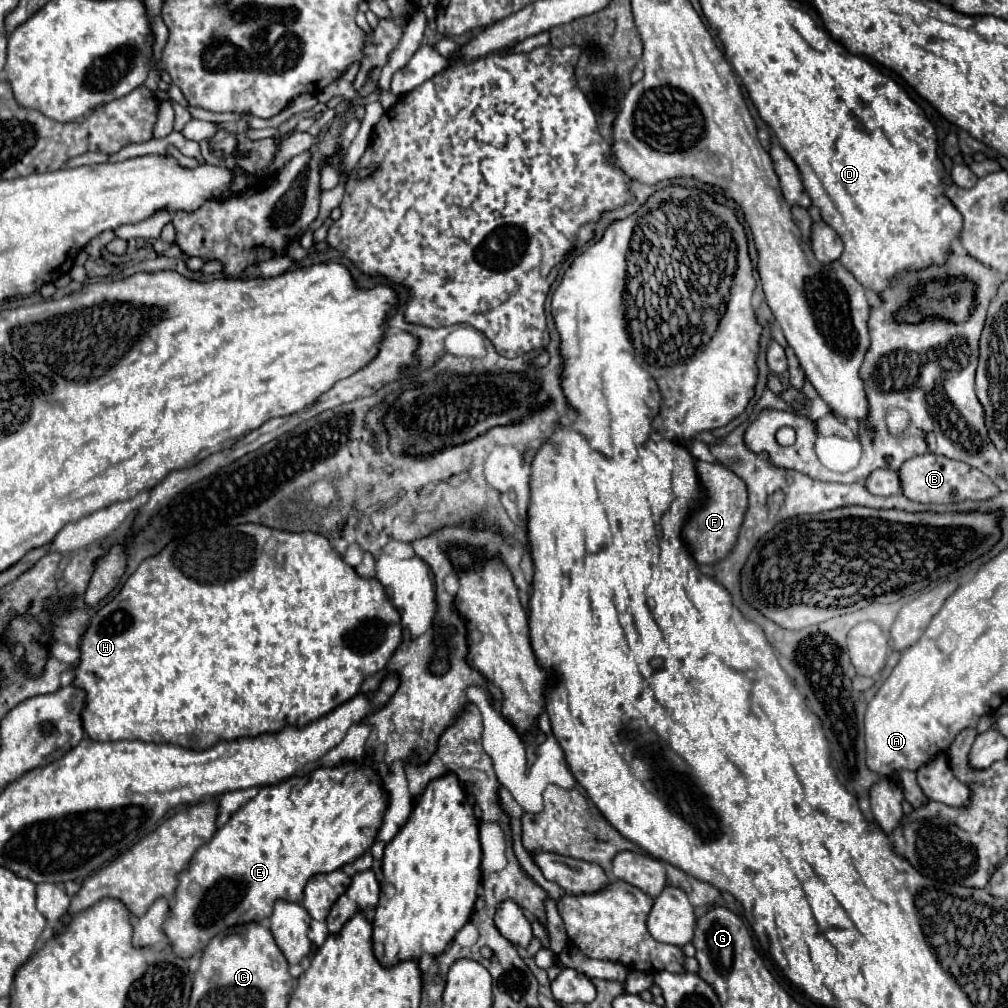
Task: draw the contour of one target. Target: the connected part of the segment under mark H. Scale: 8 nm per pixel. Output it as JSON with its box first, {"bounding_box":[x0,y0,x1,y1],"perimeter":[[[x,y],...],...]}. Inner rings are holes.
{"bounding_box":[75,523,403,751],"perimeter":[[[243,523],[243,525],[227,525],[227,527],[217,527],[213,531],[207,531],[207,533],[191,533],[187,535],[185,539],[175,539],[171,541],[163,553],[155,555],[155,557],[149,557],[147,561],[143,561],[143,565],[139,565],[139,569],[127,579],[127,583],[123,585],[121,593],[109,601],[107,605],[103,605],[91,619],[89,623],[89,629],[85,631],[83,635],[83,641],[81,641],[81,663],[75,671],[75,685],[85,689],[87,693],[87,699],[85,699],[85,709],[83,709],[83,727],[87,731],[87,735],[93,739],[93,741],[145,741],[145,743],[171,743],[171,745],[179,745],[179,747],[185,747],[185,749],[193,749],[193,751],[203,751],[203,749],[209,749],[213,745],[217,745],[219,741],[233,741],[233,739],[241,739],[241,737],[255,737],[255,735],[261,735],[261,733],[277,733],[281,731],[285,725],[295,725],[295,727],[303,727],[327,713],[331,713],[337,705],[349,701],[351,697],[355,697],[355,693],[359,693],[361,689],[361,683],[365,681],[365,677],[369,675],[377,675],[381,673],[391,655],[395,653],[395,649],[401,645],[403,641],[403,627],[401,627],[401,617],[399,617],[399,611],[391,605],[391,601],[387,599],[385,595],[385,589],[383,585],[377,581],[377,579],[363,579],[357,575],[357,571],[347,565],[343,561],[343,557],[333,551],[331,543],[319,535],[319,533],[287,533],[287,531],[277,531],[277,529],[271,529],[271,527],[265,527],[265,525],[255,525],[255,523]]]}

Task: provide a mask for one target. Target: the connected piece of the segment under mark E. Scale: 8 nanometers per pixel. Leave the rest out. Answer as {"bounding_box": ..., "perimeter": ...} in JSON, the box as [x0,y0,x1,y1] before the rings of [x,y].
{"bounding_box":[163,763,387,959],"perimeter":[[[355,763],[323,767],[309,775],[291,777],[273,787],[259,789],[257,797],[243,805],[221,829],[217,829],[211,841],[197,849],[189,867],[177,875],[171,917],[163,923],[163,933],[173,953],[181,959],[189,959],[203,953],[211,937],[217,933],[223,933],[233,925],[271,917],[275,901],[283,899],[299,903],[311,877],[341,869],[369,851],[381,827],[385,807],[387,797],[379,773],[373,773],[369,767],[357,767]]]}

